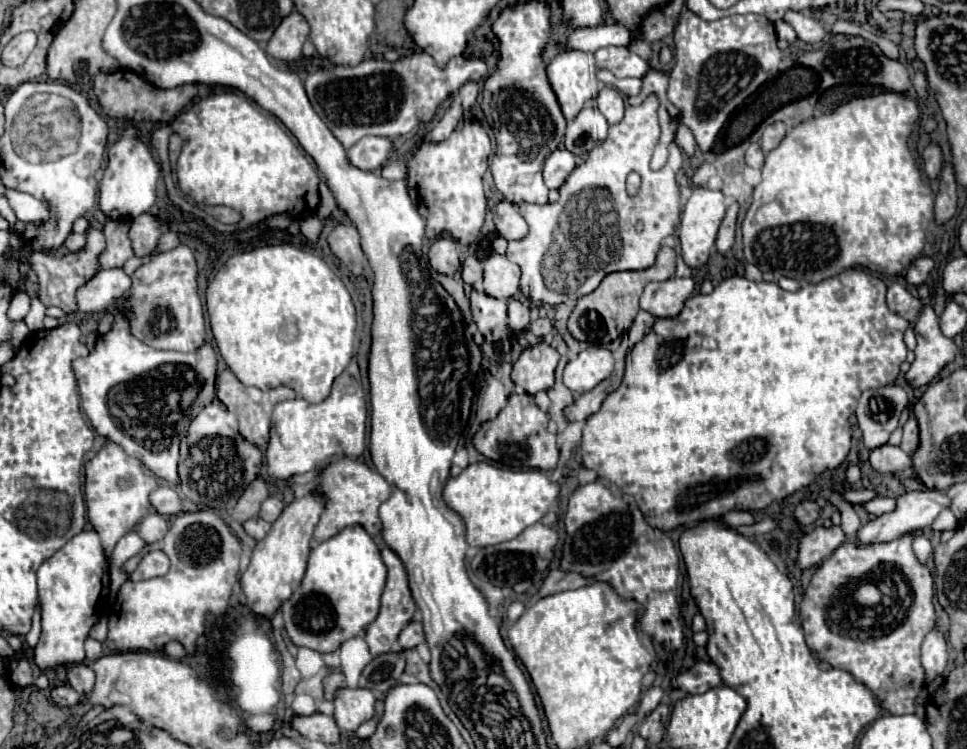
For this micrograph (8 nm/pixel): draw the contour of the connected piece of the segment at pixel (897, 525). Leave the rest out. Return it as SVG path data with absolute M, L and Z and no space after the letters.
M939 490L907 492L907 494L897 498L897 506L893 512L881 514L875 520L869 520L865 526L861 526L857 532L857 542L859 542L859 546L869 546L871 542L891 542L891 540L901 538L903 534L907 534L911 530L919 530L919 528L929 526L937 518L937 514L941 510L945 510L947 506L949 506L949 498L945 492L939 492Z

